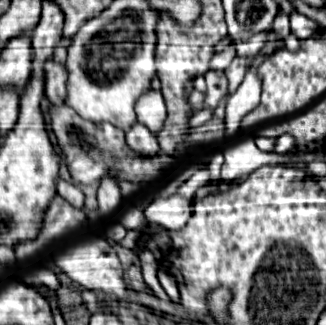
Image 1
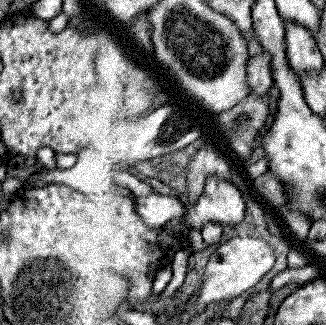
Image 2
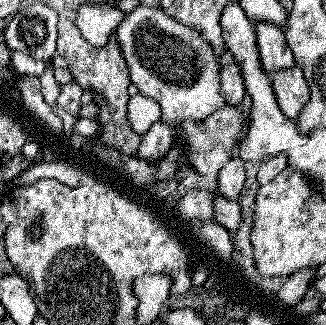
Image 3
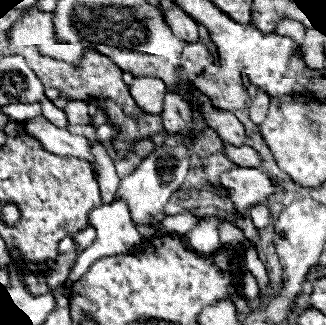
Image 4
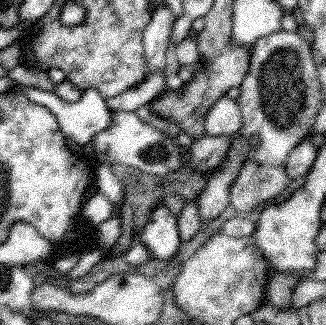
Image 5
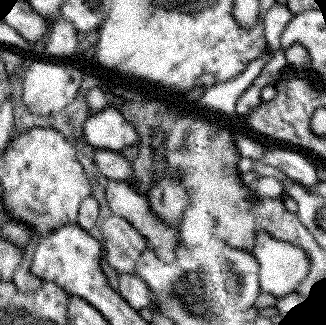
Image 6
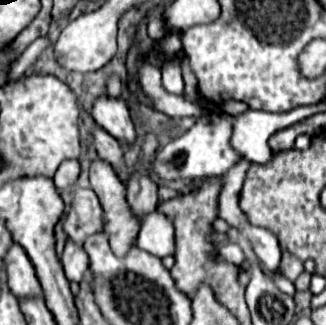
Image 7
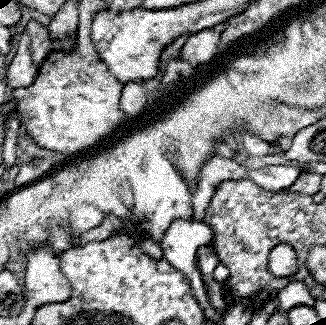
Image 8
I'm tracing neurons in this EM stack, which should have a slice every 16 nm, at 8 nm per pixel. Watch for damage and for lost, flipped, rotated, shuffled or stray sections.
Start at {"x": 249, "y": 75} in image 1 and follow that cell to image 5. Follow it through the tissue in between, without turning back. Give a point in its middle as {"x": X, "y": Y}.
{"x": 155, "y": 41}

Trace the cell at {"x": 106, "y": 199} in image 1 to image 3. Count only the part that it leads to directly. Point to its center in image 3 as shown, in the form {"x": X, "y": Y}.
{"x": 231, "y": 183}

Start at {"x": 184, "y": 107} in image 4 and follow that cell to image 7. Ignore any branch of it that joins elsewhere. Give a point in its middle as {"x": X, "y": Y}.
{"x": 140, "y": 194}

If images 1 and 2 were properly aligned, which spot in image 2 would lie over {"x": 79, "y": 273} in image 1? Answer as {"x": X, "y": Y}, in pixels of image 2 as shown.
{"x": 247, "y": 278}

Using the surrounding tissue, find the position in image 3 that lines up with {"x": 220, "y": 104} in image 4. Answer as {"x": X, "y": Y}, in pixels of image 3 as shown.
{"x": 197, "y": 161}

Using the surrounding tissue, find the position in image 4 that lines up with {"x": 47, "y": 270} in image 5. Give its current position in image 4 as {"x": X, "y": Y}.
{"x": 251, "y": 304}

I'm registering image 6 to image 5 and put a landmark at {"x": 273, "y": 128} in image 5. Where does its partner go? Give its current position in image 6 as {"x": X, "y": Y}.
{"x": 173, "y": 275}

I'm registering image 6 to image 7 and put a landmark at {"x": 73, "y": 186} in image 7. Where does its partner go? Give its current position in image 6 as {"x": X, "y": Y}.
{"x": 100, "y": 222}

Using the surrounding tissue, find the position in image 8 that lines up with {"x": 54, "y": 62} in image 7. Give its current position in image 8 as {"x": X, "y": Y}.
{"x": 32, "y": 155}

